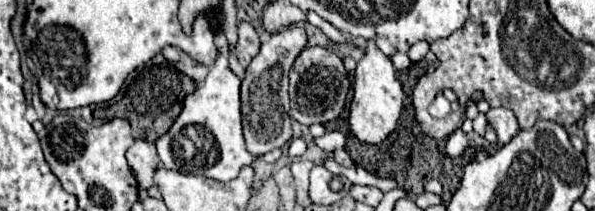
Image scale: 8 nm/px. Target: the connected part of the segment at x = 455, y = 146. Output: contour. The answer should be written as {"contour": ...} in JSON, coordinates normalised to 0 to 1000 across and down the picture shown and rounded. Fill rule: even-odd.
{"contour":[[[770,607],[763,635],[756,635],[753,645],[753,682],[750,682],[750,720],[753,720],[753,739],[760,739],[760,749],[766,749],[766,739],[776,739],[780,730],[780,711],[783,711],[783,692],[787,692],[787,664],[783,664],[783,635]]]}

